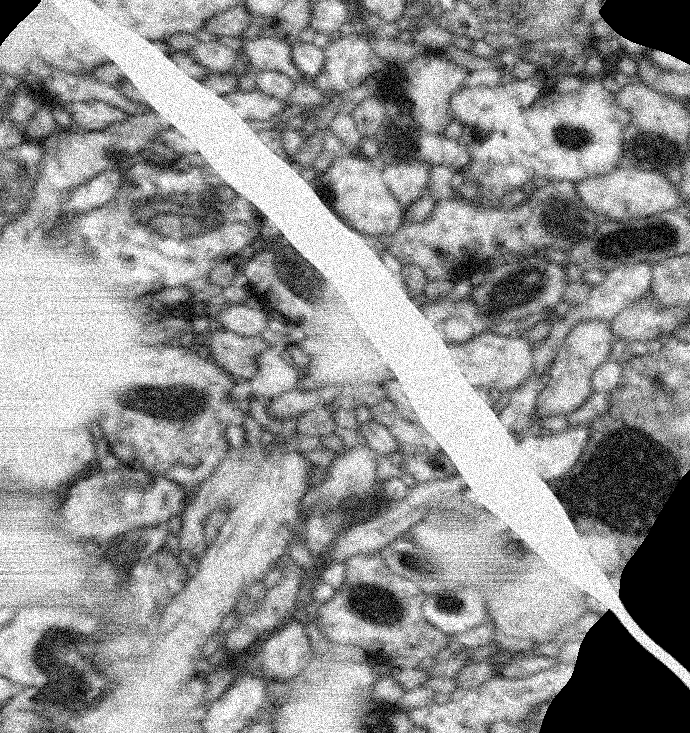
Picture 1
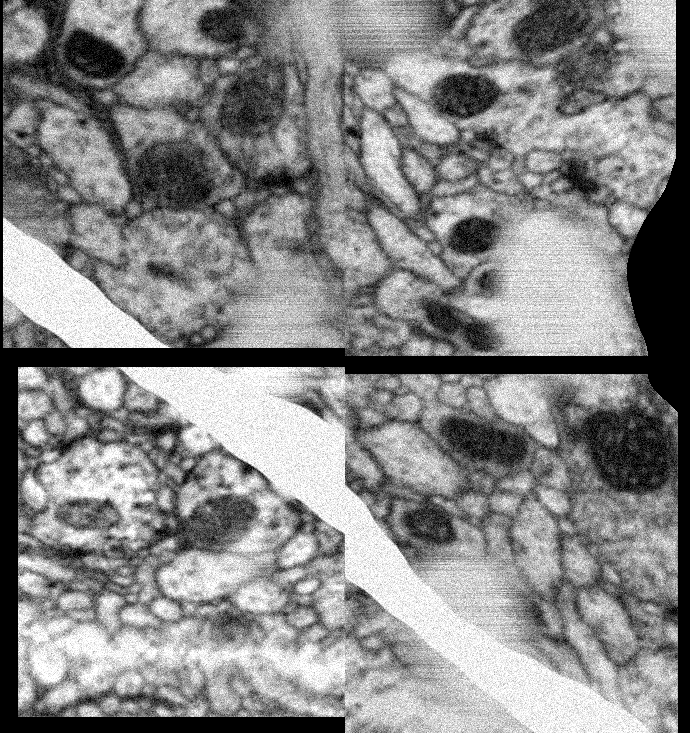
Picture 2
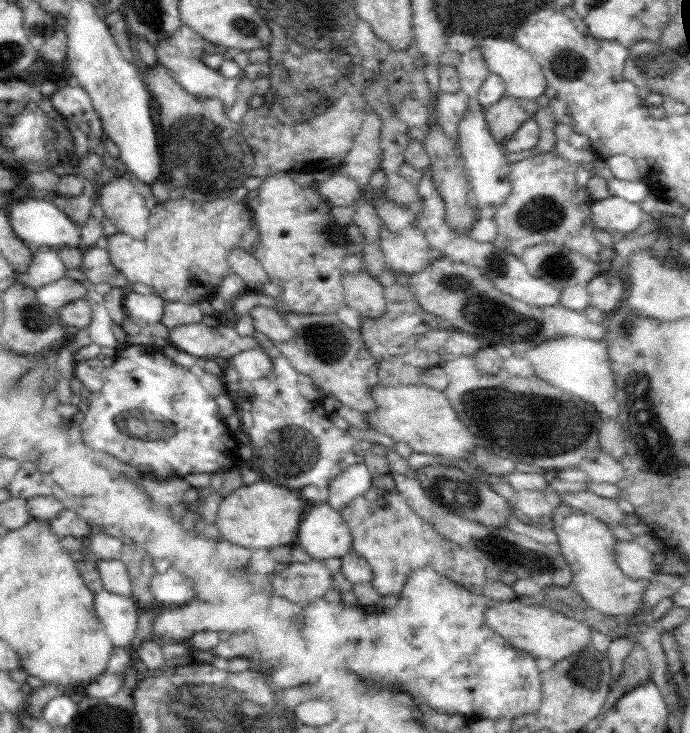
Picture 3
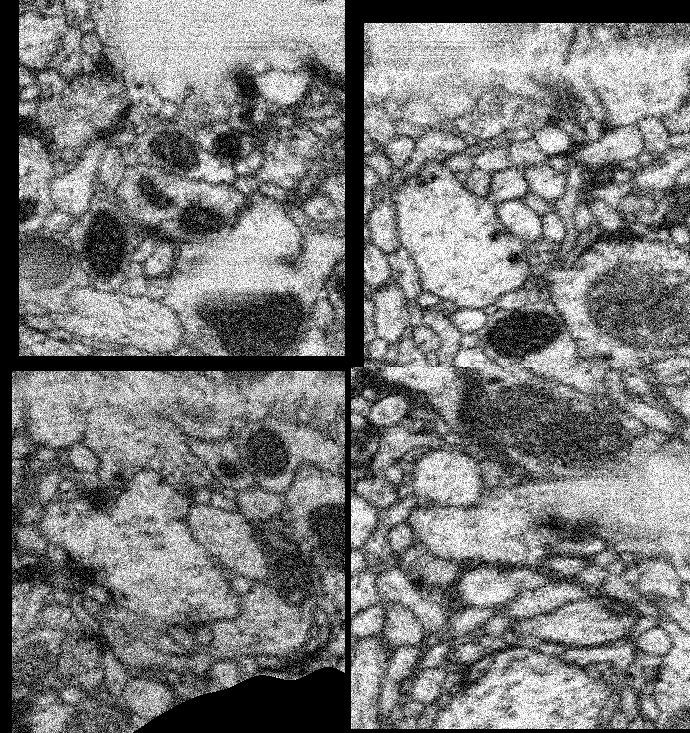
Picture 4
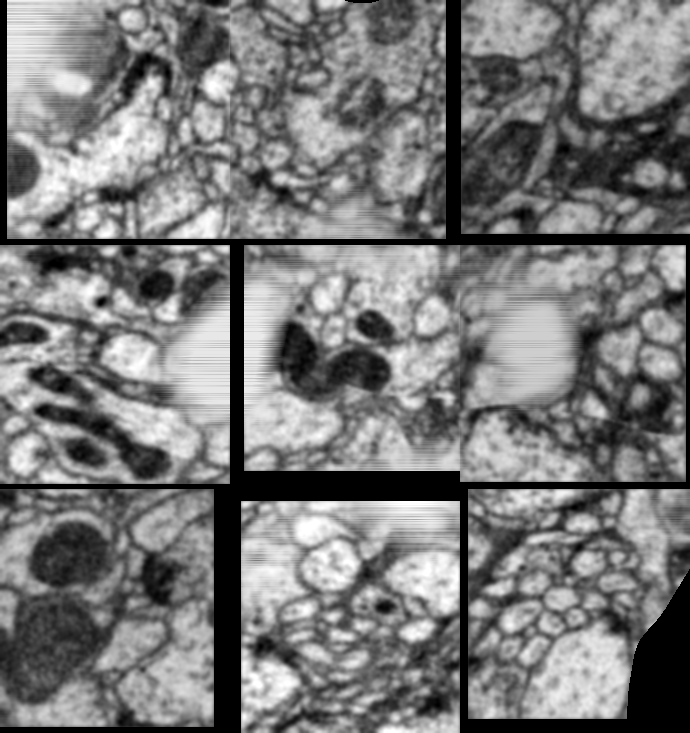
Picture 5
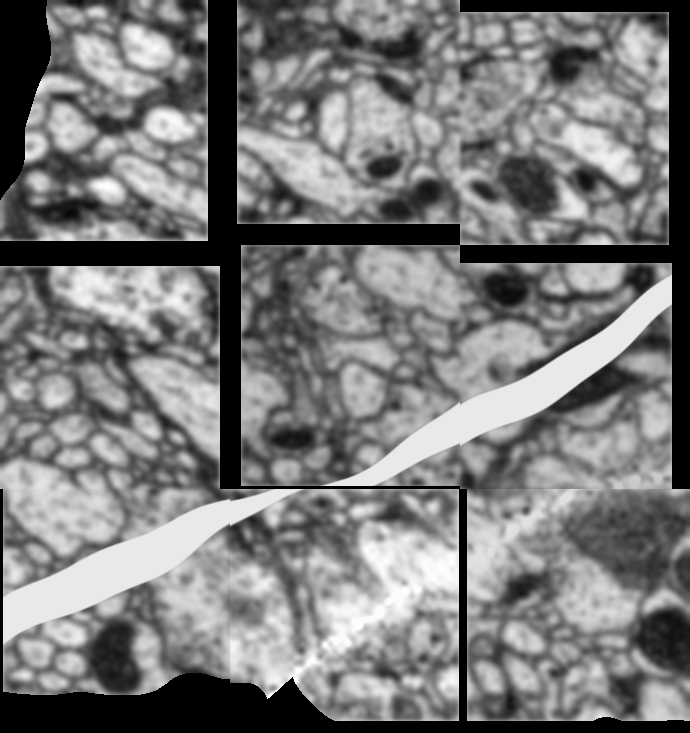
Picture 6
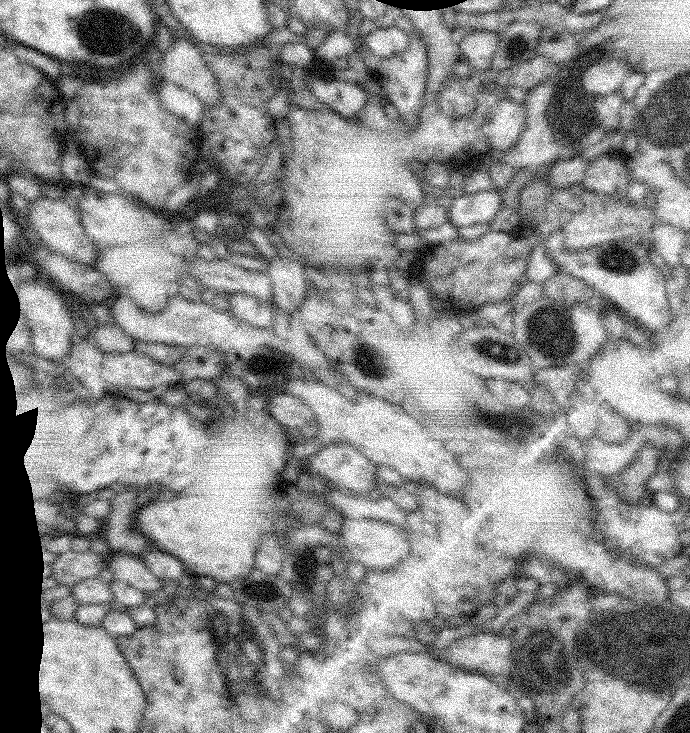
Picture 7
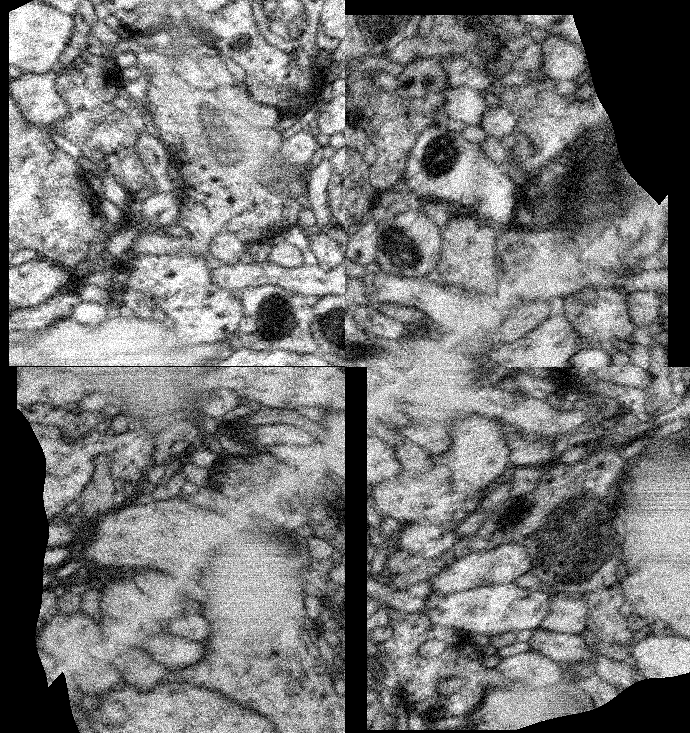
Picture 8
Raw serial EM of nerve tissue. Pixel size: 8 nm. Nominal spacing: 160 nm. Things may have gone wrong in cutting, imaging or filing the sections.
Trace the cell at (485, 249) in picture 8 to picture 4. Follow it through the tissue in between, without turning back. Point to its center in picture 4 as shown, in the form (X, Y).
(266, 230)

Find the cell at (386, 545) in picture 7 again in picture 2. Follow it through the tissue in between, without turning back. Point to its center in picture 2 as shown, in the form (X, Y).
(263, 597)

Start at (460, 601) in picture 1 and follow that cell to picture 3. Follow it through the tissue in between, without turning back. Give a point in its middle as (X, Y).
(610, 215)

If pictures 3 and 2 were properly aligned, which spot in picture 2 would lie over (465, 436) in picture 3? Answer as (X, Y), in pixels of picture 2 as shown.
(431, 462)

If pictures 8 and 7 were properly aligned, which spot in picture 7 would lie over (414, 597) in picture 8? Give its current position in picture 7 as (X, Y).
(375, 651)

